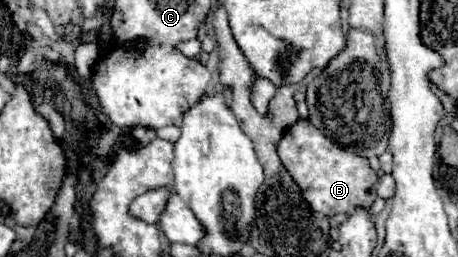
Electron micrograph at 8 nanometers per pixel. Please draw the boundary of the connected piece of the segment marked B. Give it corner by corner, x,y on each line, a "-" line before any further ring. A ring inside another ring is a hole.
299,118
289,126
277,142
277,152
283,166
303,192
303,198
315,212
333,216
339,212
351,212
353,208
371,208
377,198
377,172
369,166
367,158
353,154
325,138
309,120

